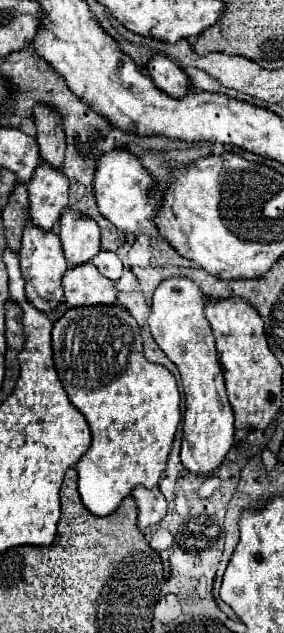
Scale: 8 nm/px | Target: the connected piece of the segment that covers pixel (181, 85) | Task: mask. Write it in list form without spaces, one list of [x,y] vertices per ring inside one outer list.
[[[163,56],[151,58],[147,64],[147,74],[151,76],[151,80],[159,90],[163,90],[173,98],[183,98],[189,92],[191,84],[187,74],[179,66],[175,66],[175,62],[169,58]]]

